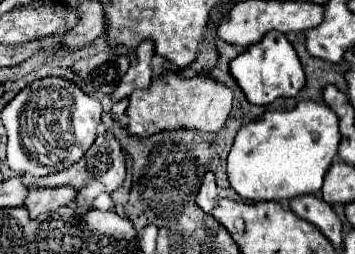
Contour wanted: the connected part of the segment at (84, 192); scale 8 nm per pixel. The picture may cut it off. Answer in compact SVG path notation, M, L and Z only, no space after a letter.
M106 132L104 136L98 136L96 138L96 142L90 146L90 150L76 162L76 164L72 164L70 168L66 168L66 170L60 170L60 172L56 172L56 174L52 174L52 176L46 176L46 178L30 178L28 176L28 180L26 180L26 186L28 188L38 188L38 186L62 186L62 184L68 184L68 186L72 186L72 188L76 188L76 198L78 198L78 212L86 212L86 210L90 210L90 206L92 206L92 200L98 196L98 194L102 194L102 192L106 192L106 194L110 194L110 192L114 192L114 190L118 190L120 186L122 186L122 182L124 182L124 178L126 178L126 160L124 160L124 150L122 150L122 146L120 146L120 142L116 140L116 136L112 134L112 132Z

